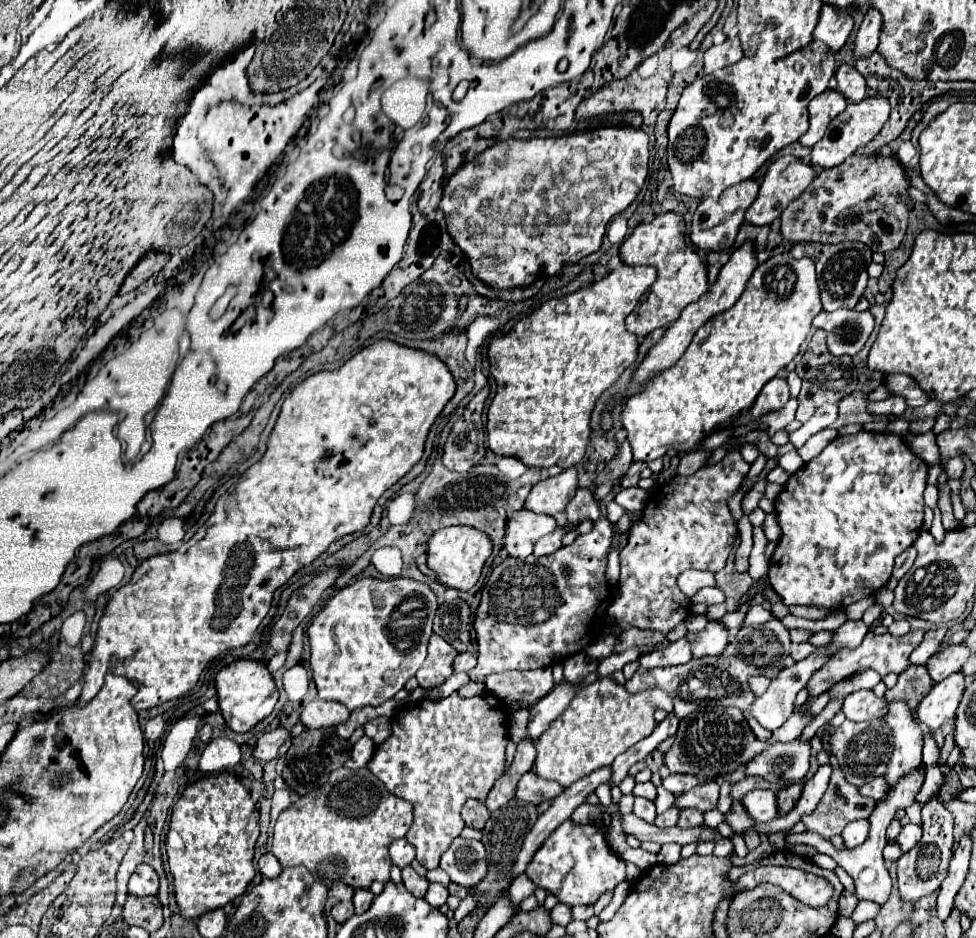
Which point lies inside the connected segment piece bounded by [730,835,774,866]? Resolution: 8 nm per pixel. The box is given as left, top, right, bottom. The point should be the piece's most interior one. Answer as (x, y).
(764, 849)

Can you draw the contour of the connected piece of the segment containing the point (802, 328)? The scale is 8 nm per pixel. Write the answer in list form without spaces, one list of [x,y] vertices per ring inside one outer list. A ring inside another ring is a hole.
[[[780,253],[760,263],[752,273],[742,297],[730,309],[714,315],[708,323],[700,327],[690,347],[676,361],[676,365],[656,373],[650,381],[646,381],[640,393],[632,395],[626,401],[622,423],[628,431],[634,461],[648,463],[652,459],[662,457],[668,449],[676,449],[682,453],[692,451],[714,429],[726,425],[732,417],[740,415],[742,411],[748,411],[760,389],[798,355],[802,341],[812,329],[812,319],[820,311],[820,287],[816,281],[812,259],[794,259],[790,253]]]

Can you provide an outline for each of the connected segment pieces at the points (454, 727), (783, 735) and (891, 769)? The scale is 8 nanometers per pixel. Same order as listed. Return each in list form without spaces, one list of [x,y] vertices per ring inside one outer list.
[[[454,691],[444,699],[424,699],[416,705],[404,705],[392,719],[392,735],[376,747],[370,759],[370,771],[386,785],[386,789],[412,803],[414,823],[406,833],[406,839],[416,847],[416,859],[426,869],[436,869],[442,853],[464,829],[460,809],[468,797],[486,799],[494,781],[504,773],[506,767],[506,743],[508,743],[508,713],[500,699],[486,693],[480,697],[464,699]]]
[[[706,707],[690,713],[680,721],[678,733],[674,735],[674,745],[664,755],[664,763],[670,769],[670,773],[690,773],[690,775],[698,775],[698,779],[702,781],[726,779],[734,771],[740,771],[742,763],[746,763],[750,755],[758,755],[758,751],[764,751],[770,743],[794,741],[814,717],[816,715],[810,711],[796,711],[778,731],[774,731],[772,739],[760,741],[752,733],[742,711],[734,707]]]
[[[890,701],[888,715],[884,717],[884,721],[894,731],[894,753],[892,753],[892,757],[888,761],[888,769],[886,769],[886,781],[888,781],[888,785],[894,785],[902,775],[906,775],[910,769],[914,769],[922,763],[922,729],[906,701]]]

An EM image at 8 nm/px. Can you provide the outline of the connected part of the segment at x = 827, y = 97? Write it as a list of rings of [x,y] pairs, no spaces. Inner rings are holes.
[[[826,89],[822,95],[814,97],[808,105],[810,129],[798,141],[806,147],[814,147],[824,137],[828,123],[836,115],[840,115],[846,109],[846,105],[846,99],[842,99],[842,95],[838,95],[834,89]]]

